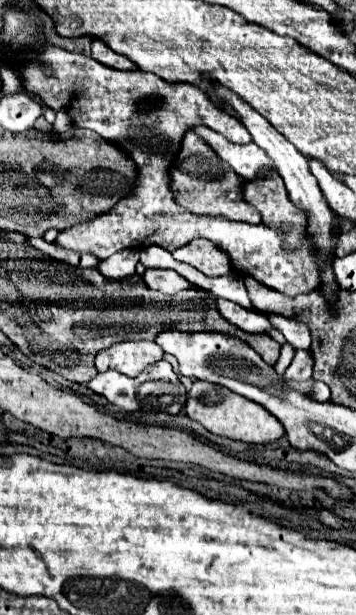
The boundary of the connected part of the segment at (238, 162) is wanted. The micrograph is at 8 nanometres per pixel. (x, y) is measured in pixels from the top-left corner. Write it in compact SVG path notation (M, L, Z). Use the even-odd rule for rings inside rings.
M195 127L195 131L217 151L217 155L221 159L225 159L245 179L259 177L259 169L263 169L263 167L275 169L275 165L271 165L271 159L267 157L267 153L263 149L259 149L255 143L237 145L207 127Z

